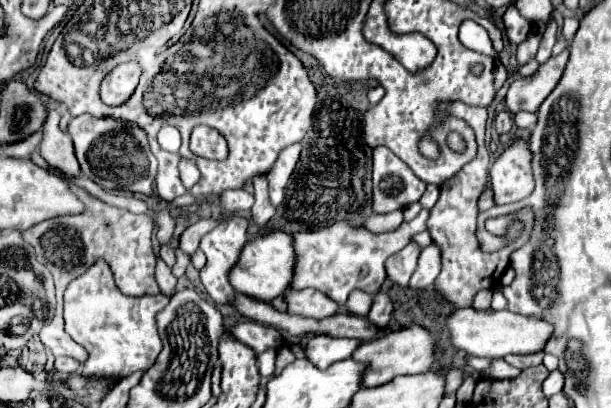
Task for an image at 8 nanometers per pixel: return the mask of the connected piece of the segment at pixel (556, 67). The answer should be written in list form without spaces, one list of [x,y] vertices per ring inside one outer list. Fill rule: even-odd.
[[[564,50],[560,56],[552,56],[548,62],[544,62],[532,78],[514,80],[506,94],[506,108],[512,114],[516,114],[520,110],[536,112],[540,108],[540,102],[556,88],[566,62],[568,62],[568,50]]]

